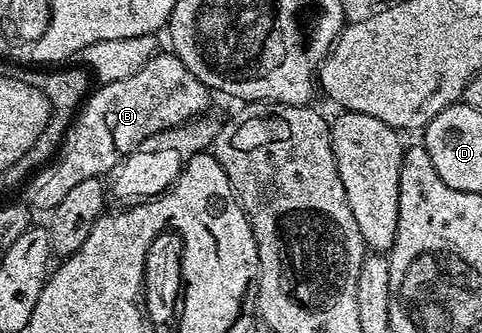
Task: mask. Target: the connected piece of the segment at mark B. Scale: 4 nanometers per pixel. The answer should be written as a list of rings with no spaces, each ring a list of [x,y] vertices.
[[[159,51],[132,78],[102,84],[95,87],[92,94],[87,95],[77,113],[72,135],[69,137],[64,151],[57,158],[51,160],[46,167],[39,168],[24,185],[27,200],[25,203],[31,209],[52,210],[56,206],[60,206],[60,201],[70,193],[72,186],[76,186],[88,178],[102,178],[113,173],[114,167],[129,152],[140,149],[144,141],[152,140],[156,134],[167,132],[170,128],[189,124],[191,120],[201,117],[205,113],[202,111],[210,104],[211,89],[207,88],[204,82],[200,82],[200,78],[196,78],[196,74],[192,74],[188,70],[188,66],[184,66],[184,62],[180,62],[180,58],[175,56],[173,51],[165,51]]]

